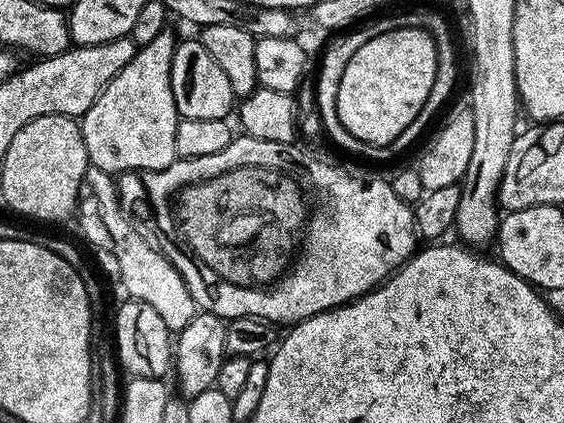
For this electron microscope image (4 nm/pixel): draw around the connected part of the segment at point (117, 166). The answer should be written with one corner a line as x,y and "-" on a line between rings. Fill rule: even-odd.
167,31
156,35
152,43
141,46
132,63
128,63
128,67
124,67
124,71
120,71
120,75
116,75
116,79
112,79
112,83
104,87
96,103
92,103
92,107
88,107
86,114
81,117
84,147
93,168
103,169
111,175
139,171
151,173
168,168
178,157
176,127
180,118
176,99
172,95
172,55
176,44
176,37
172,33

